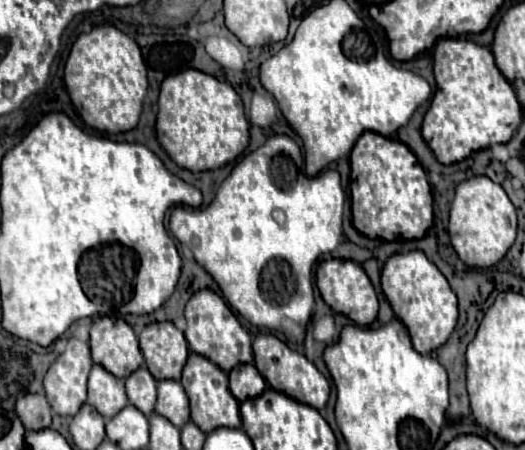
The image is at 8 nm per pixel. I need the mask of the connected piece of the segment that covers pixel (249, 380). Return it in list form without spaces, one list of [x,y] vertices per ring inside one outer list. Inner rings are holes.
[[[242,364],[228,372],[230,376],[230,392],[244,402],[246,398],[256,398],[266,388],[266,380],[258,374],[254,364]]]

